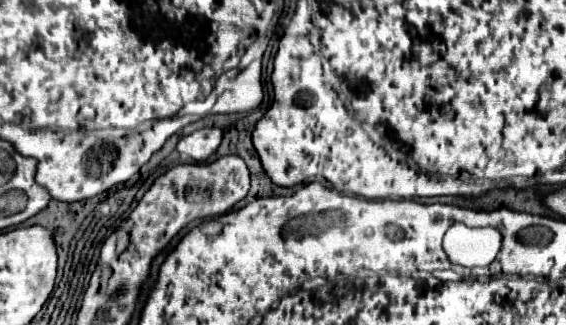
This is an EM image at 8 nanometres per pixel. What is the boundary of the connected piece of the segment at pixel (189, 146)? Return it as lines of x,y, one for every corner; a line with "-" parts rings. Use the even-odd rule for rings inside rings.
217,127
199,129
199,131
183,137
177,145
177,151
189,155
193,161
205,161
207,157
211,157
217,151
221,139
223,139
223,131

